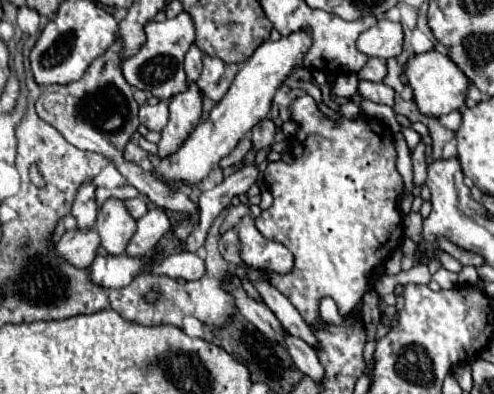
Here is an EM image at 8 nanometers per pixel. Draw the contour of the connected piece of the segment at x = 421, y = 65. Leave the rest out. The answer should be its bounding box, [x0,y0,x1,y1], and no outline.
[405,50,469,118]

